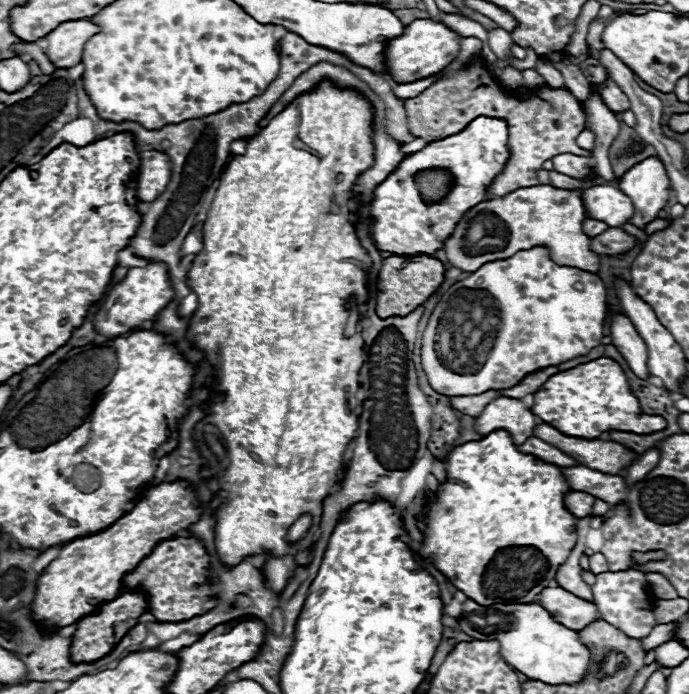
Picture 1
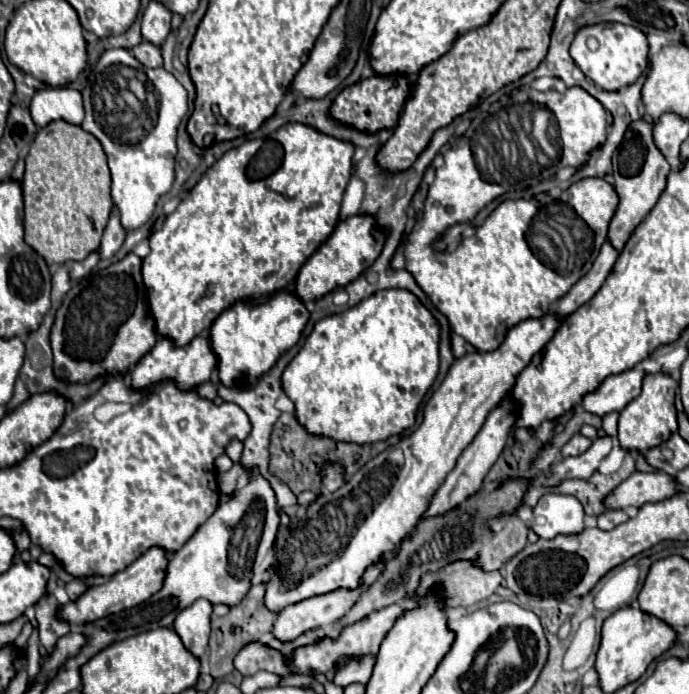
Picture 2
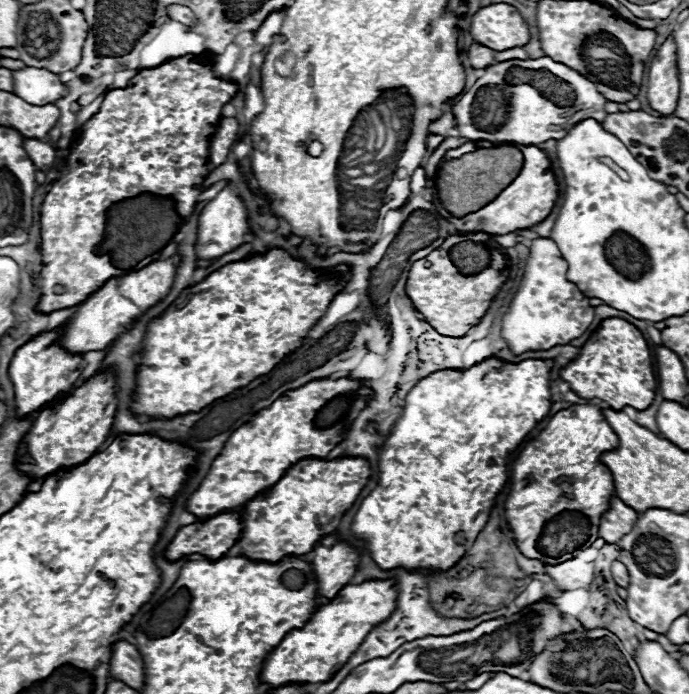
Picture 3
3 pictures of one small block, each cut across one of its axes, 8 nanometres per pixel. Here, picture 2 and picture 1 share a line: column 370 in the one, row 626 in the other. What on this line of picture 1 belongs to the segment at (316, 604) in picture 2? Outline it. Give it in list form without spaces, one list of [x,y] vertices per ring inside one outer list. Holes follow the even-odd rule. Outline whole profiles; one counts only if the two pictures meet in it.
[[[560,586],[544,588],[538,594],[536,602],[542,604],[550,612],[550,616],[554,616],[554,620],[558,620],[560,624],[566,624],[566,628],[580,630],[590,622],[598,620],[598,612],[592,602],[582,600]]]

